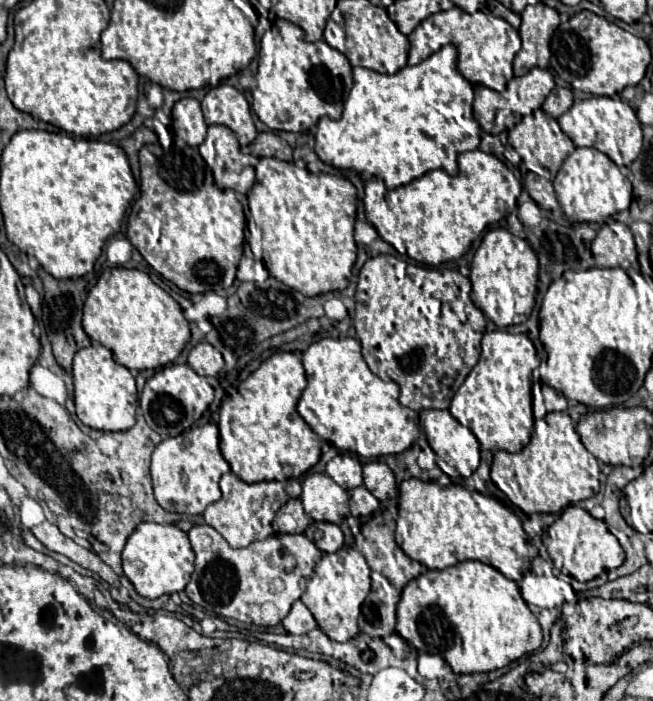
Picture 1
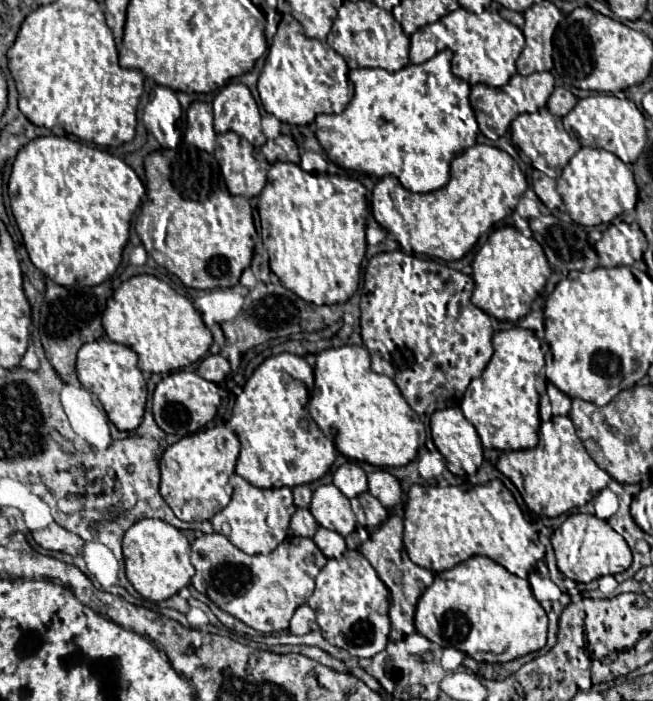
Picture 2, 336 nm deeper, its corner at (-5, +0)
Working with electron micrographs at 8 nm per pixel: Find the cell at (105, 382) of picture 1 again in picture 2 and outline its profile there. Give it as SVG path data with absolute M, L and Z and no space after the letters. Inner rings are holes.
M109 339L85 343L77 353L77 378L85 389L89 389L101 401L109 421L119 431L133 431L141 425L145 413L145 379L137 367L137 355L125 345Z

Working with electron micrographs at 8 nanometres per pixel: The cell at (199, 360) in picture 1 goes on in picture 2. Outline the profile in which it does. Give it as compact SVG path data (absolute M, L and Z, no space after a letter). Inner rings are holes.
M209 355L205 357L201 363L199 363L199 375L207 381L213 381L213 383L221 383L224 381L231 372L229 361L221 355Z

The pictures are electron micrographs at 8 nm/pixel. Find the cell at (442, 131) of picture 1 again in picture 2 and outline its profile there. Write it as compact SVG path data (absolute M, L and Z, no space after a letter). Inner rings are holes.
M445 49L431 57L427 63L407 65L395 73L389 73L385 69L351 69L349 79L355 87L351 103L339 115L319 115L315 119L315 135L327 157L345 169L363 171L375 177L393 175L405 189L413 193L429 193L441 189L449 181L451 161L465 149L473 147L479 133L475 113L469 103L469 85L453 75L451 57L453 53Z

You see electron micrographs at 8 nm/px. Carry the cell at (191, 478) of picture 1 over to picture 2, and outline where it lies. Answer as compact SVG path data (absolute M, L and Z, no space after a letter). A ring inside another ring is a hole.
M226 423L201 429L199 433L183 437L177 443L173 443L171 447L165 449L165 453L161 457L161 487L159 487L159 493L165 499L165 503L173 509L177 519L181 519L181 521L207 521L231 501L233 487L229 485L229 477L235 473L237 455L239 455L239 439Z

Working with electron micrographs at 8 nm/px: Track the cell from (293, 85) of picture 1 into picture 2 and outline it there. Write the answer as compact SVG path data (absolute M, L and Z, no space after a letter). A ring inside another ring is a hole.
M282 17L257 83L263 109L289 125L309 125L321 113L341 113L353 97L345 59L327 43L309 39L297 19Z

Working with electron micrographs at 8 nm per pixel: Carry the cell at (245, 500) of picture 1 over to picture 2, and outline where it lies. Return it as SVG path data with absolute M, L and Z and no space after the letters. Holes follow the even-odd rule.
M231 475L231 485L233 485L233 497L229 505L211 519L213 529L225 535L235 547L239 547L249 555L271 553L287 537L289 519L297 509L293 501L292 489L253 487L249 481L245 481L239 475Z

